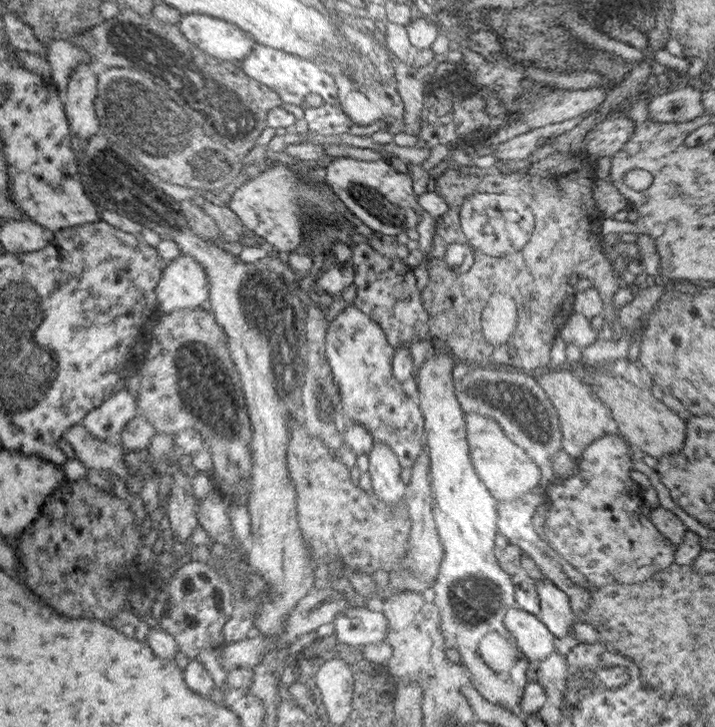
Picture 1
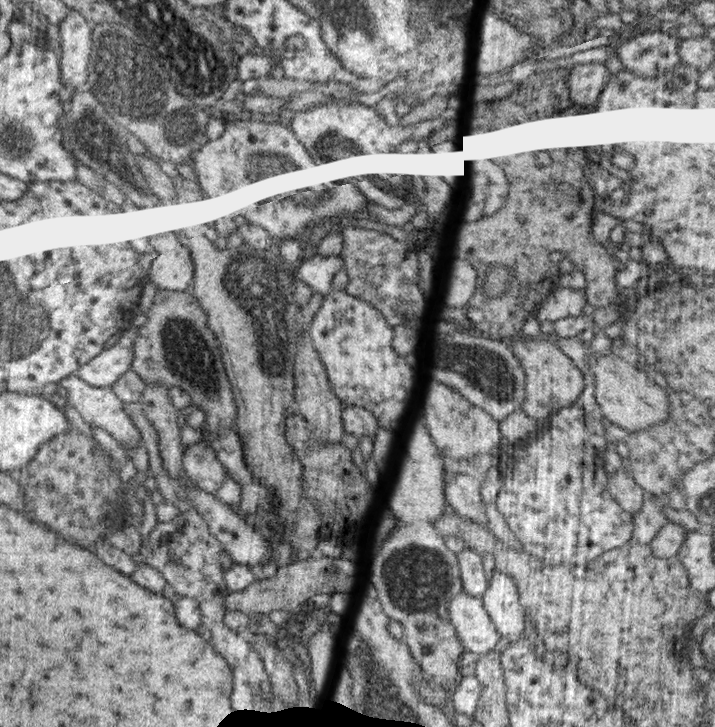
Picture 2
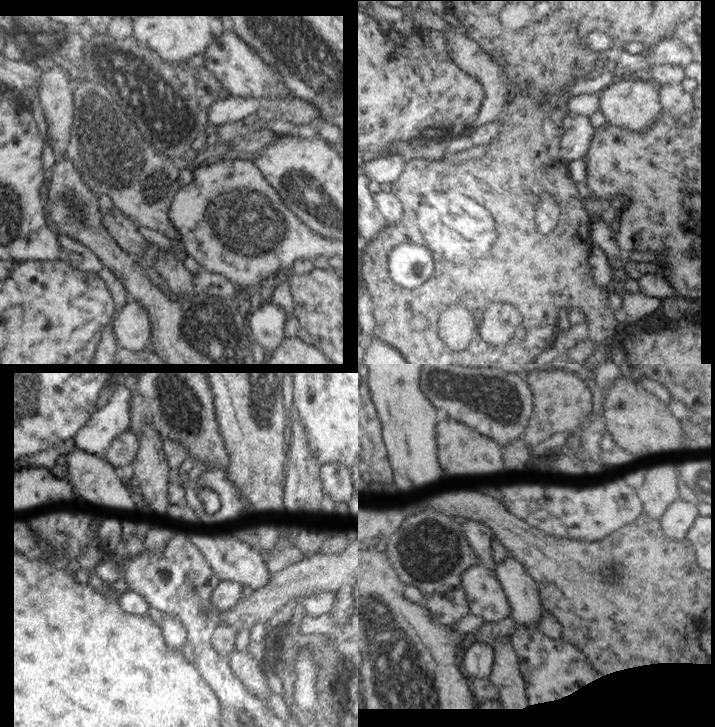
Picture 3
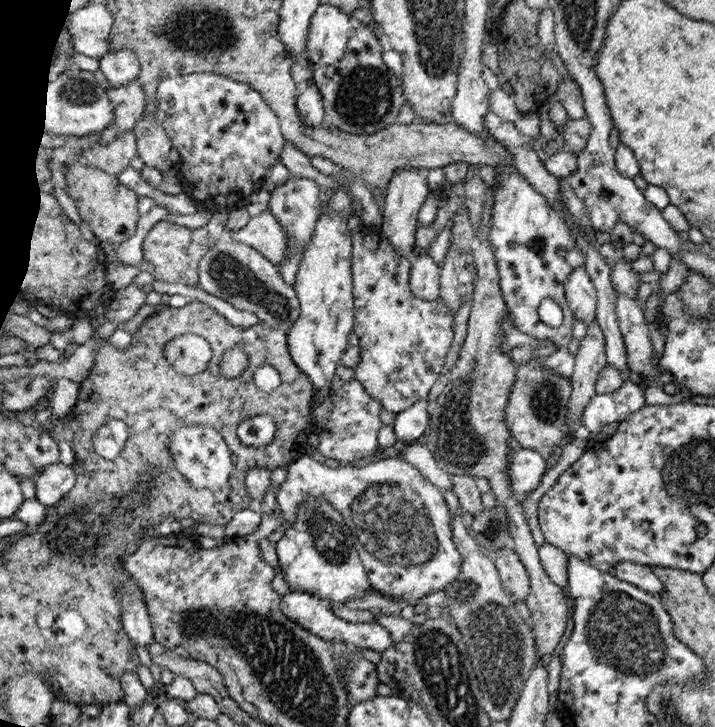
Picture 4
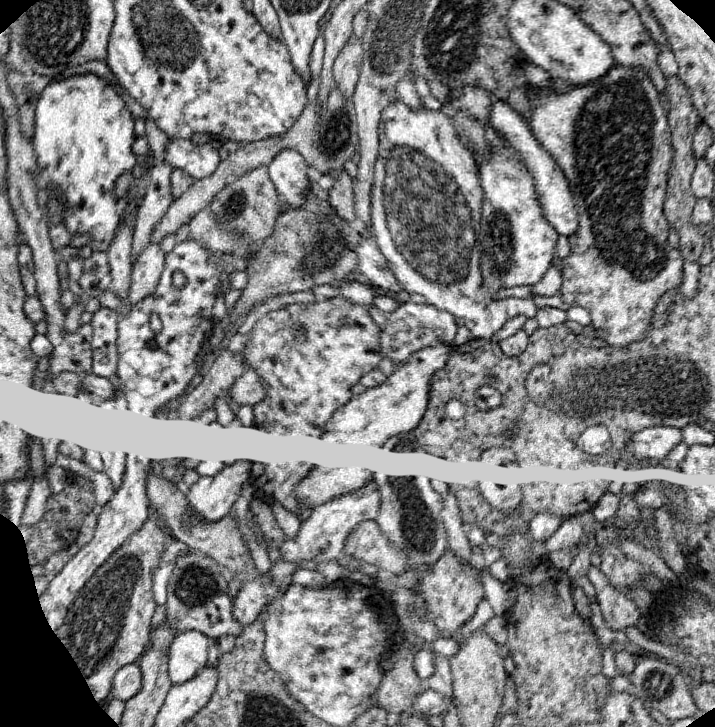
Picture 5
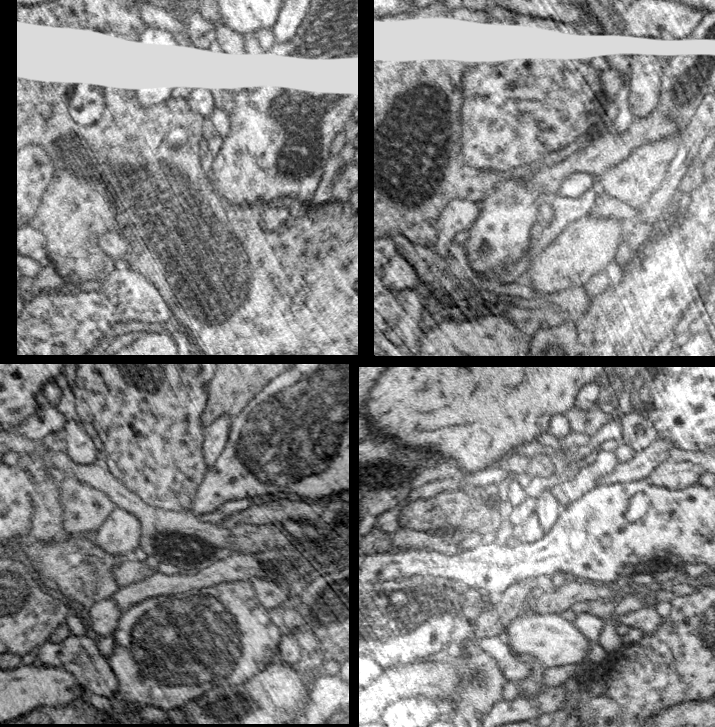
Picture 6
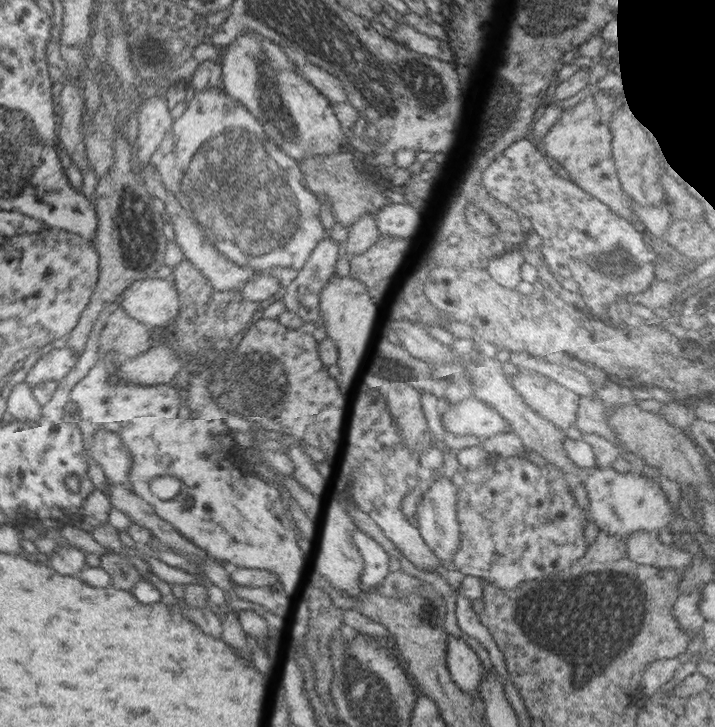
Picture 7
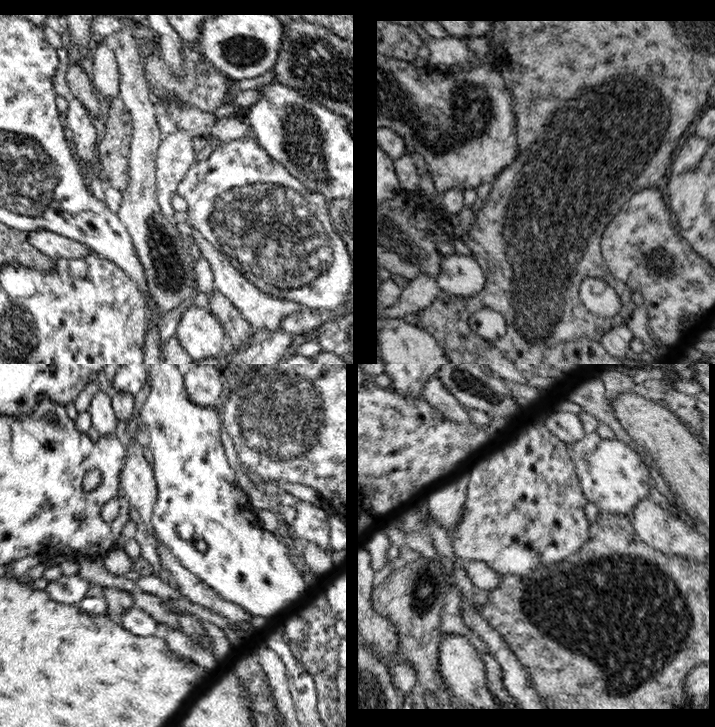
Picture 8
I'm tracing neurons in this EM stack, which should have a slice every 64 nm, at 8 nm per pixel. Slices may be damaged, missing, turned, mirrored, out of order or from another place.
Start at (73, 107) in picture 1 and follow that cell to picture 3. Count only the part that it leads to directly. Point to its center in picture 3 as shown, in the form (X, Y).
(56, 93)

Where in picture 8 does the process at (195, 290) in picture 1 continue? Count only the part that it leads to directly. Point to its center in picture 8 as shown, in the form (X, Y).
(199, 333)

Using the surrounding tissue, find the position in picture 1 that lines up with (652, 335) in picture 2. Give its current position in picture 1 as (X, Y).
(660, 358)

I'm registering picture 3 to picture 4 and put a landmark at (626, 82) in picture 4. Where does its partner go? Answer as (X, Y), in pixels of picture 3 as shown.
(192, 701)

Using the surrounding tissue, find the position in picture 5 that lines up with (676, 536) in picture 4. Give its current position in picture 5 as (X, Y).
(215, 9)

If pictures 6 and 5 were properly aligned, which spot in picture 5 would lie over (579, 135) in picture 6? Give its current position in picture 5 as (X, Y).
(383, 629)

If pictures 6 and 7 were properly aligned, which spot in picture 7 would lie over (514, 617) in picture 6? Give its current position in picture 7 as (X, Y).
(322, 570)

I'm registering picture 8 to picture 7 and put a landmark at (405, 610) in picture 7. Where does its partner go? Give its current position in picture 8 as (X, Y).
(402, 599)

